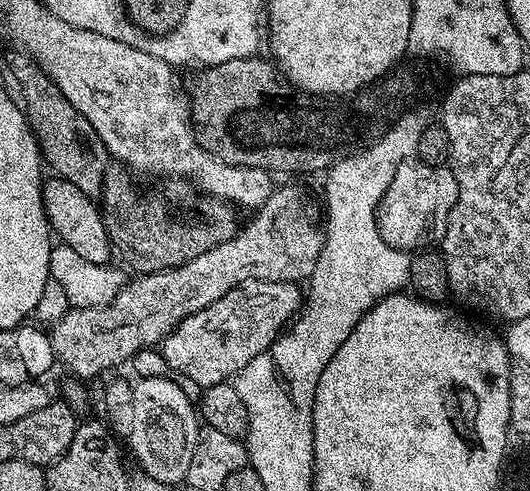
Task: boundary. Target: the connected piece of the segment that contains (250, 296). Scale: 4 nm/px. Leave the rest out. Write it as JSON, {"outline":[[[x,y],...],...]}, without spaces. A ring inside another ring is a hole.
{"outline":[[[249,281],[234,287],[225,297],[185,317],[162,341],[161,354],[176,376],[184,375],[199,389],[226,383],[253,357],[274,345],[281,332],[298,316],[305,295],[297,283]]]}

